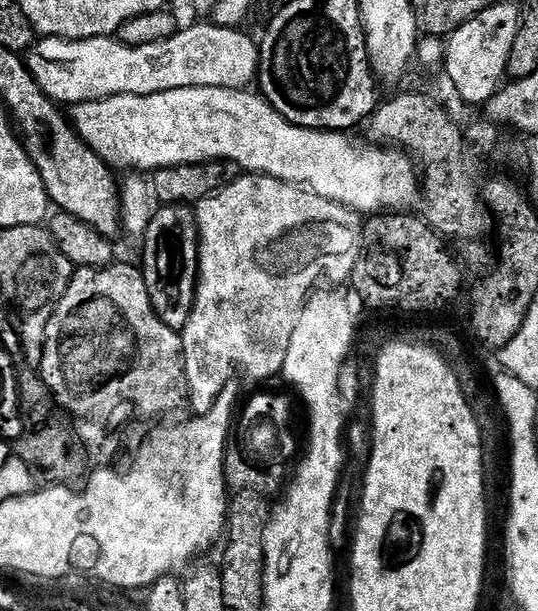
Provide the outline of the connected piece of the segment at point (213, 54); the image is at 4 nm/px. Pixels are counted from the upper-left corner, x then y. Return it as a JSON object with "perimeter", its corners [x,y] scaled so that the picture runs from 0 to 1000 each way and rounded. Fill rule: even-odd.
{"perimeter":[[[394,34],[366,38],[361,44],[331,49],[316,64],[268,70],[257,77],[240,77],[223,62],[156,64],[132,67],[95,61],[76,61],[54,79],[50,101],[54,116],[65,126],[72,146],[87,160],[108,172],[141,172],[167,169],[214,159],[216,155],[279,155],[281,152],[310,152],[310,146],[355,146],[357,142],[398,142],[400,146],[461,144],[463,134],[476,131],[485,106],[485,87],[480,65],[454,57],[454,49],[439,44],[407,44]]]}

